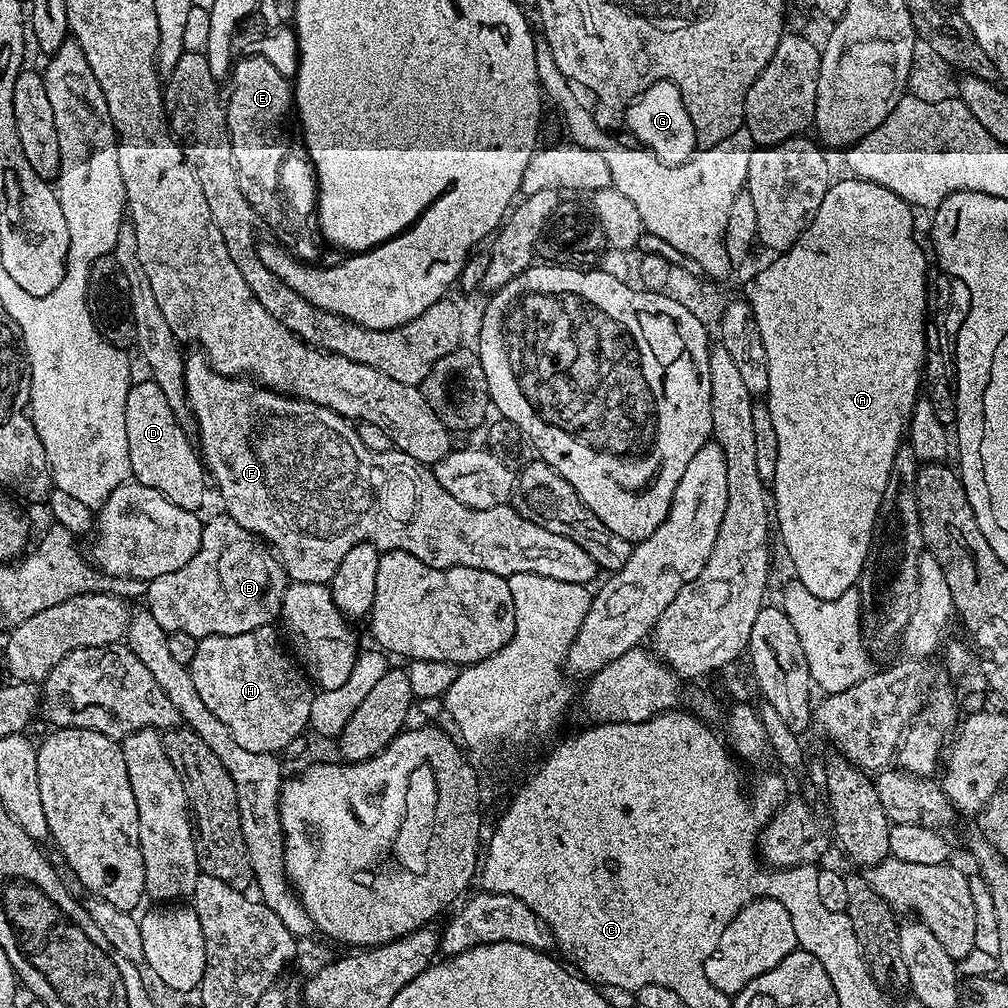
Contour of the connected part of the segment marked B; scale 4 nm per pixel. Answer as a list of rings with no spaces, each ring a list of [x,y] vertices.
[[[226,514],[219,515],[203,521],[204,529],[198,554],[194,554],[194,558],[190,558],[186,566],[170,570],[170,574],[162,574],[162,578],[148,581],[146,610],[166,633],[181,632],[197,638],[246,634],[255,628],[269,627],[273,623],[272,619],[275,621],[280,615],[284,591],[288,589],[290,583],[280,557],[259,536],[238,526],[234,518]]]

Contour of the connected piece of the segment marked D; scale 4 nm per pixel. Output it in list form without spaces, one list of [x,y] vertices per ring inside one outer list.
[[[150,378],[137,379],[126,394],[126,442],[135,483],[158,490],[158,494],[170,498],[174,506],[182,506],[182,510],[196,512],[204,504],[206,465],[194,444],[192,449],[188,435],[174,410],[170,410],[162,386]]]

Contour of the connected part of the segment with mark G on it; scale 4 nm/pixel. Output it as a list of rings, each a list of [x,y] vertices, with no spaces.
[[[669,80],[652,83],[641,96],[635,98],[624,114],[625,127],[645,149],[648,149],[660,163],[666,166],[685,164],[695,155],[698,145],[694,134],[694,124],[686,113],[681,92]]]

